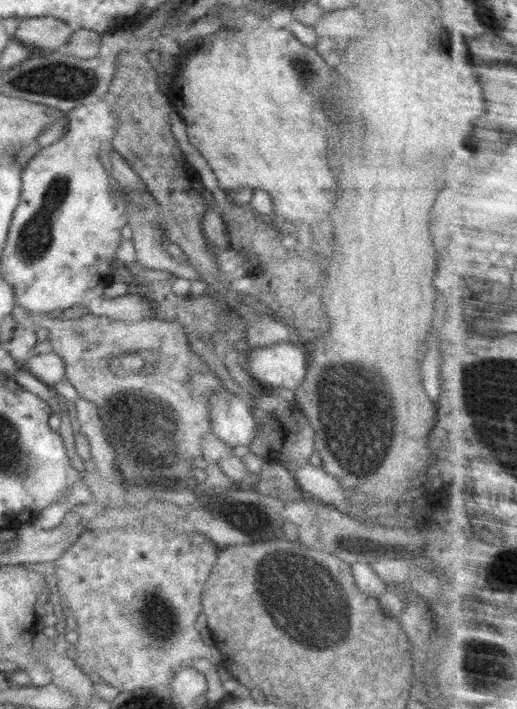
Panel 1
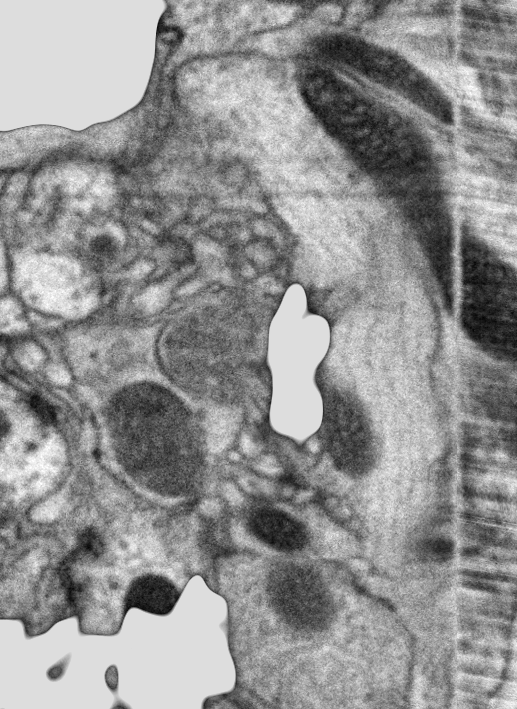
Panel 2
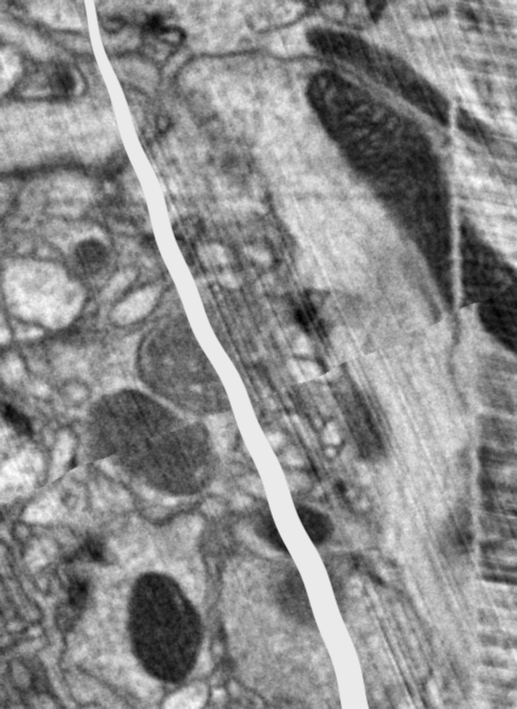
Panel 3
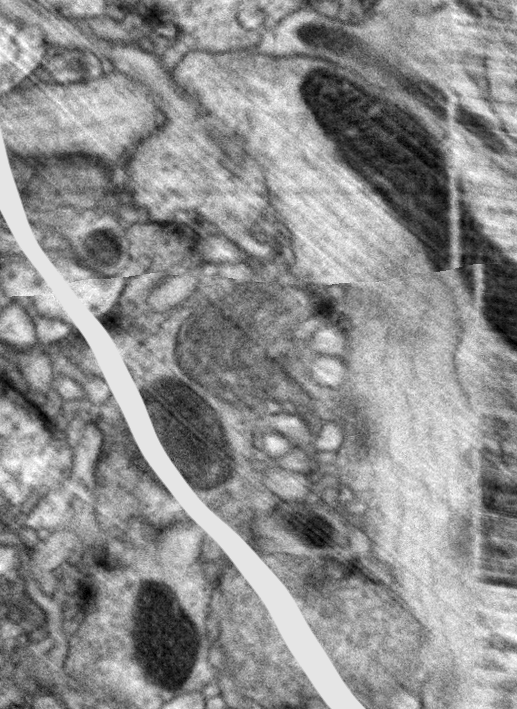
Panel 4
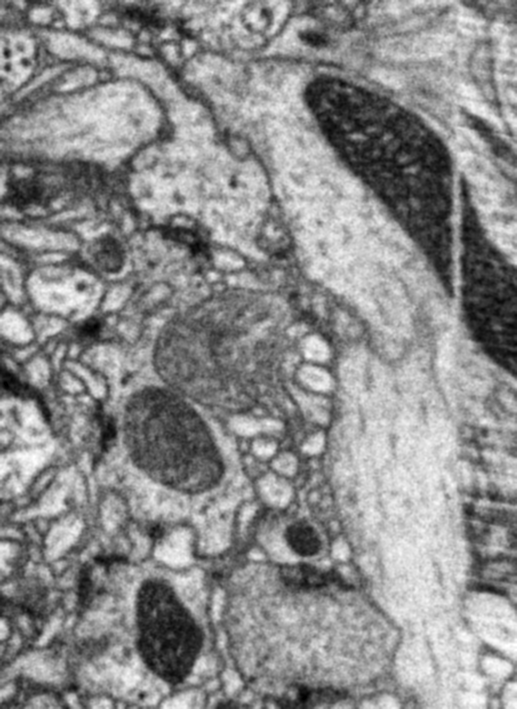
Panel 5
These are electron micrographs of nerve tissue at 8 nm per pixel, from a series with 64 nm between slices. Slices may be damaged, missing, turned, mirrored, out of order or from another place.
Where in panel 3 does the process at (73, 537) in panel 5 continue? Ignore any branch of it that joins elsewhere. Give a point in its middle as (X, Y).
(40, 552)

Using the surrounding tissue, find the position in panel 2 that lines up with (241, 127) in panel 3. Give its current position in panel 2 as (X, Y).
(238, 127)

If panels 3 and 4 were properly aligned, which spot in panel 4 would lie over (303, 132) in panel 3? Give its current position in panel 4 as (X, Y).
(298, 128)

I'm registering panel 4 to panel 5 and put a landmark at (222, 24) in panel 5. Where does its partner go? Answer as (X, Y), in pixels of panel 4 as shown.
(216, 21)

